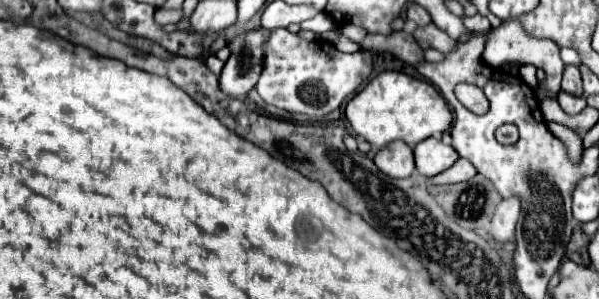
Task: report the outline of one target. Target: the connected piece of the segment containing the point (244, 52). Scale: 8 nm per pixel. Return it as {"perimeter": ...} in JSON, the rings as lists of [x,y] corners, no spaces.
{"perimeter":[[[253,29],[231,39],[231,55],[221,71],[219,85],[229,97],[243,99],[257,83],[263,69],[263,45],[269,39],[269,29]]]}

